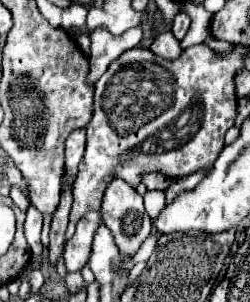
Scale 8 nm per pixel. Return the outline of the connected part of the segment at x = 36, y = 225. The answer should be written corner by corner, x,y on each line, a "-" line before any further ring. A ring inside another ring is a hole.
29,206
27,208
27,218
25,218
25,238
35,254
35,260
31,262
33,268
39,268
39,260
41,260
41,250
43,250
43,244
41,244
41,214
35,210
35,206

